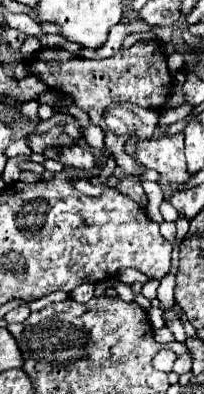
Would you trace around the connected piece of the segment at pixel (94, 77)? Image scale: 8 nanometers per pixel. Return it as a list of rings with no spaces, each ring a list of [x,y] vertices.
[[[157,40],[137,42],[127,50],[119,50],[105,60],[85,60],[63,48],[42,48],[28,62],[31,74],[45,82],[53,92],[71,96],[75,106],[91,116],[93,124],[99,124],[103,112],[111,104],[131,102],[143,108],[163,108],[167,96],[175,88],[173,76],[167,70],[167,60]]]

